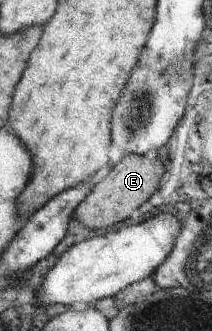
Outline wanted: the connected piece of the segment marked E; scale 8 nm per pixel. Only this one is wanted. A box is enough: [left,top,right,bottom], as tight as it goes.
[72,155,164,230]

